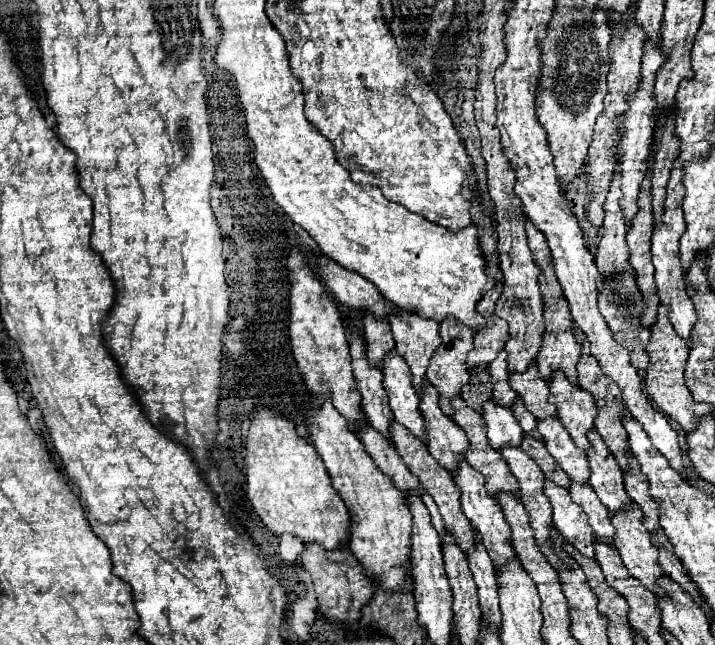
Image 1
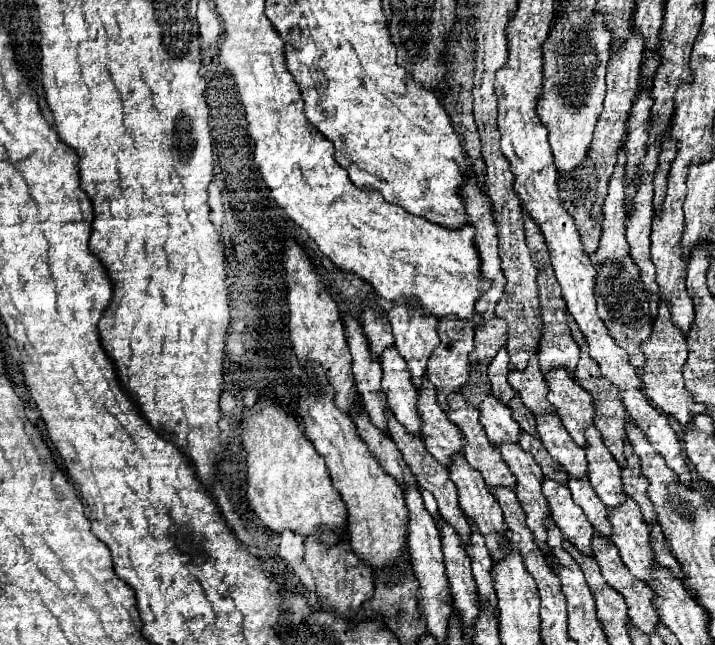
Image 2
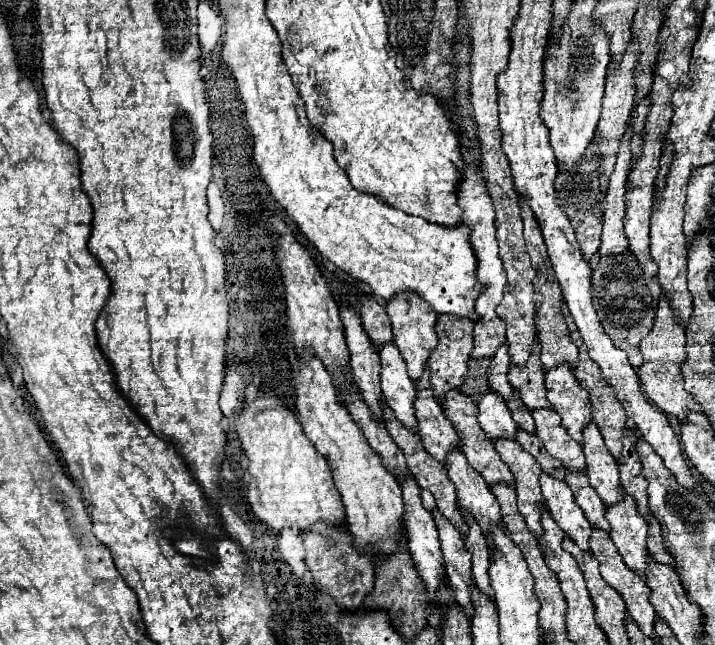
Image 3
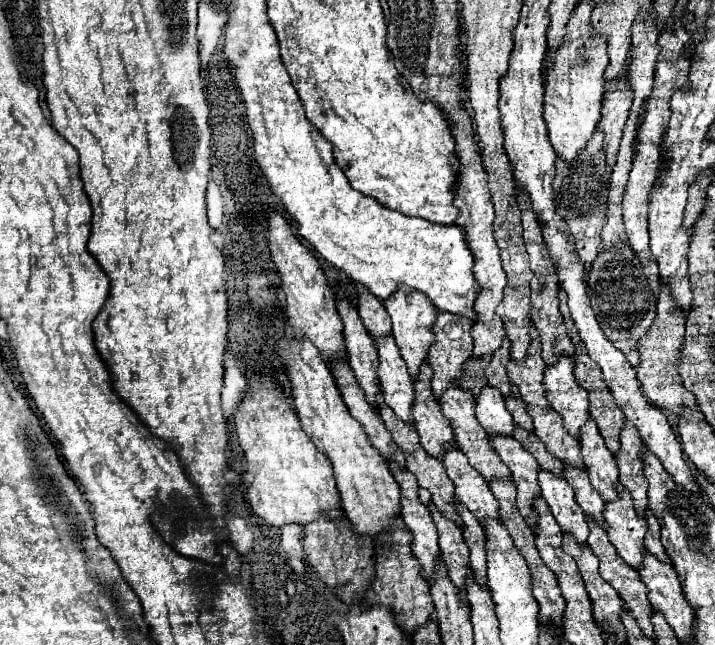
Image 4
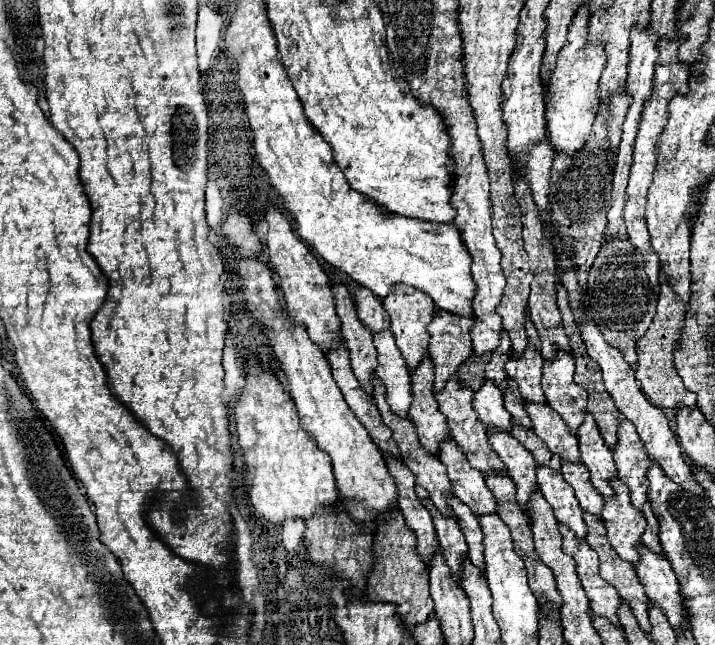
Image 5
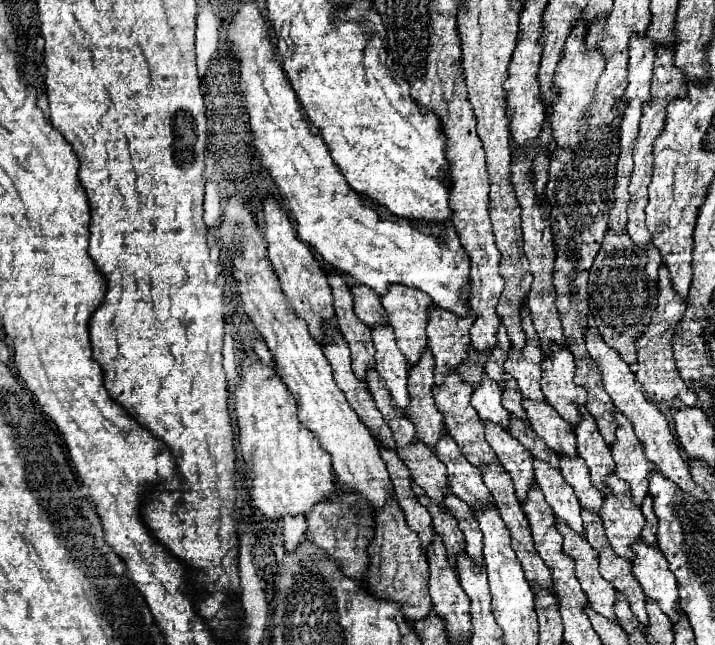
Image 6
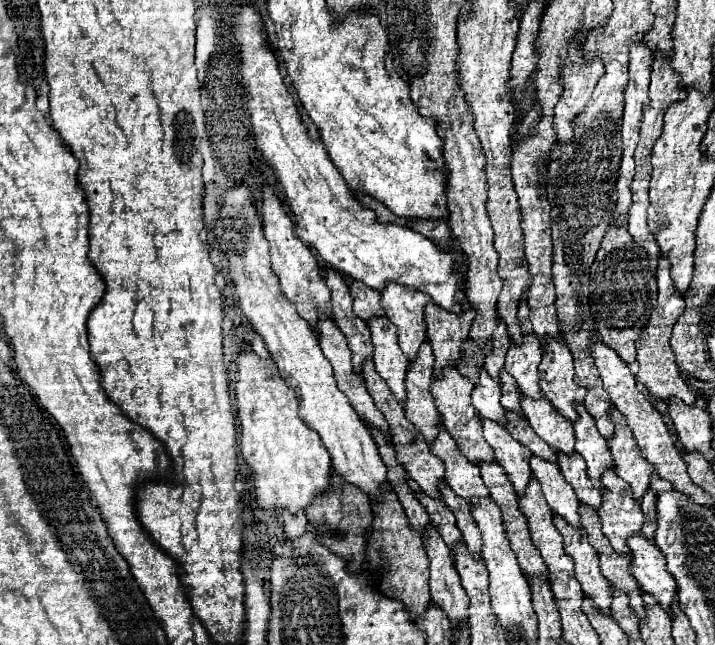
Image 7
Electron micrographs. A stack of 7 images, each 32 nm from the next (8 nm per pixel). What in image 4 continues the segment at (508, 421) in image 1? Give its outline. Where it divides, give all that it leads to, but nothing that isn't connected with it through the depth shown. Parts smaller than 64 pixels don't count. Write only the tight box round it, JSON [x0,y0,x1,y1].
[476,386,516,436]

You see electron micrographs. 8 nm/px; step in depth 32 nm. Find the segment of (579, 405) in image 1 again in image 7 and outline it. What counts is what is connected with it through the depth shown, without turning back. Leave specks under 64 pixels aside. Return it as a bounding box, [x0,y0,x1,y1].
[540,340,586,422]

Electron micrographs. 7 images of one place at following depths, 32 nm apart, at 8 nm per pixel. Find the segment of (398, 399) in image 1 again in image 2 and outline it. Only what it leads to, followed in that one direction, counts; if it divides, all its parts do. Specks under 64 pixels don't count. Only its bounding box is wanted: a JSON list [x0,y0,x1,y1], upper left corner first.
[380,346,422,436]

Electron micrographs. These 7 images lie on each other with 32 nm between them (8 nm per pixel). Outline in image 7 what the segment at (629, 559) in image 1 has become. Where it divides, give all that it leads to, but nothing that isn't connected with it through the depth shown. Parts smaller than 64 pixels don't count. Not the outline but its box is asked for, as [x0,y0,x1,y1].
[598,470,644,556]

